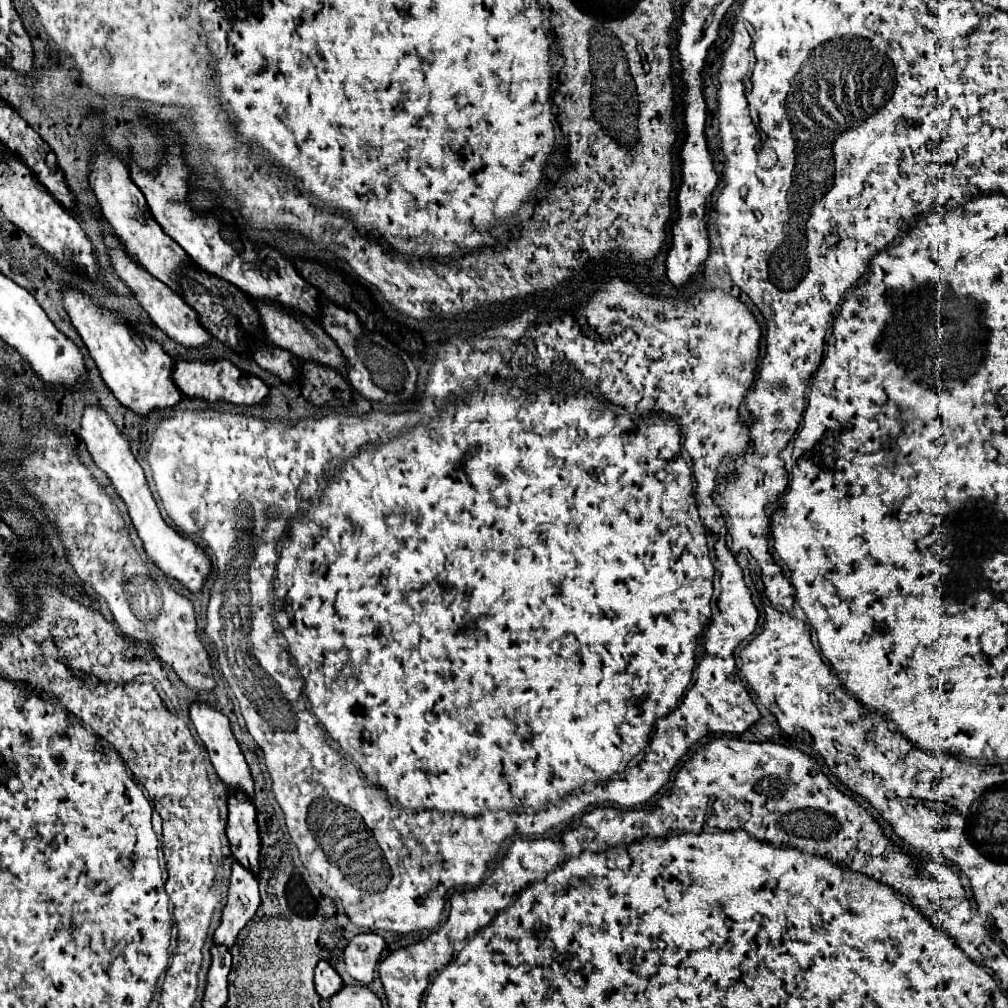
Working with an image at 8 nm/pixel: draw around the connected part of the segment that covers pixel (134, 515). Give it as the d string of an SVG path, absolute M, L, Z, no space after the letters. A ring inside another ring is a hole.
M84 406L80 436L86 442L94 462L108 474L108 478L112 480L116 492L120 494L120 498L128 506L130 518L134 522L134 528L138 530L138 536L142 538L144 548L146 548L148 556L152 558L152 562L160 570L170 570L170 576L180 580L190 592L198 592L202 588L202 584L204 584L204 578L210 574L210 558L206 556L206 552L198 544L194 544L186 536L180 536L172 526L168 526L164 522L164 518L160 516L158 506L156 506L156 502L152 498L152 492L148 490L148 482L144 478L142 466L134 458L126 436L122 436L122 432L116 428L114 420L106 414L104 408L100 408L100 406Z

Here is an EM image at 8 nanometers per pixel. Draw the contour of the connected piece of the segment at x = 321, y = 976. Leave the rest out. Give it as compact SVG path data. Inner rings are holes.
M320 960L314 970L314 986L322 998L330 1000L332 994L336 994L342 988L342 980L326 960Z

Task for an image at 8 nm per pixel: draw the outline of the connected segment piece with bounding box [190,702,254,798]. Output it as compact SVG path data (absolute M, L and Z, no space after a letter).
M192 702L190 704L190 718L192 718L192 724L196 728L196 734L200 736L202 744L206 746L208 756L210 756L210 760L212 760L218 776L220 776L220 780L226 784L226 788L240 788L240 790L244 790L252 798L252 794L254 794L254 782L252 782L248 764L244 760L244 754L240 752L238 742L236 742L236 738L232 734L230 720L222 712L214 710L206 702Z

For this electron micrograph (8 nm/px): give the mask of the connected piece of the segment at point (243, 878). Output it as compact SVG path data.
M232 862L232 876L228 886L228 900L222 908L220 926L214 932L214 944L232 946L236 934L246 926L260 906L260 894L256 878L240 862Z

